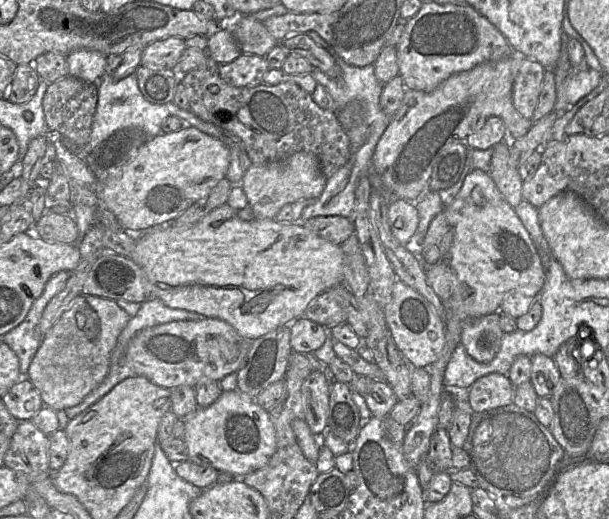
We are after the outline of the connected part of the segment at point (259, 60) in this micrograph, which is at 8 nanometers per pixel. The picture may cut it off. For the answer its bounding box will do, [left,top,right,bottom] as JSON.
[219,53,270,87]

